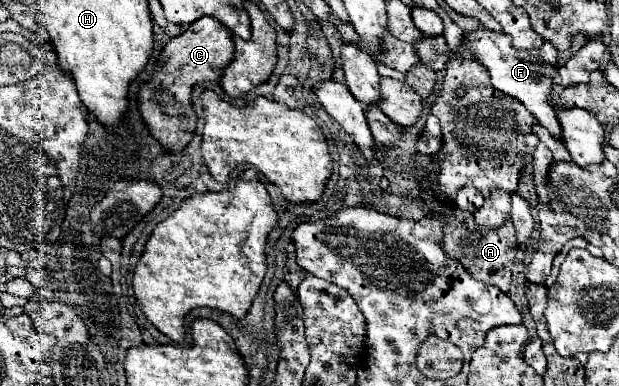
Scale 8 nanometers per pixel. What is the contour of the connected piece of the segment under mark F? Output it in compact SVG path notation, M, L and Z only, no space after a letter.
M476 28L468 34L464 34L464 46L474 54L474 58L488 70L492 86L508 96L514 96L520 100L528 112L542 124L556 140L560 140L560 122L556 120L556 108L550 106L548 96L554 88L554 76L556 76L556 60L558 52L552 44L544 42L538 50L514 50L512 40L506 34L492 32L488 28Z

